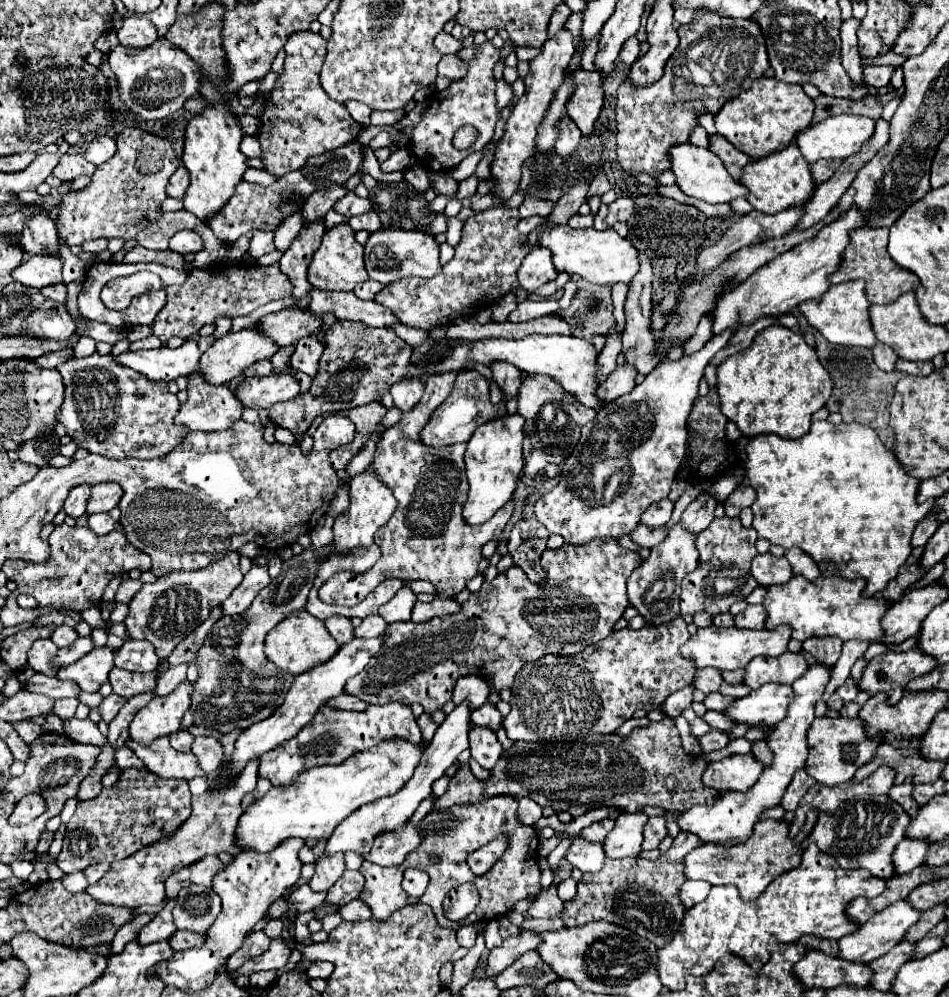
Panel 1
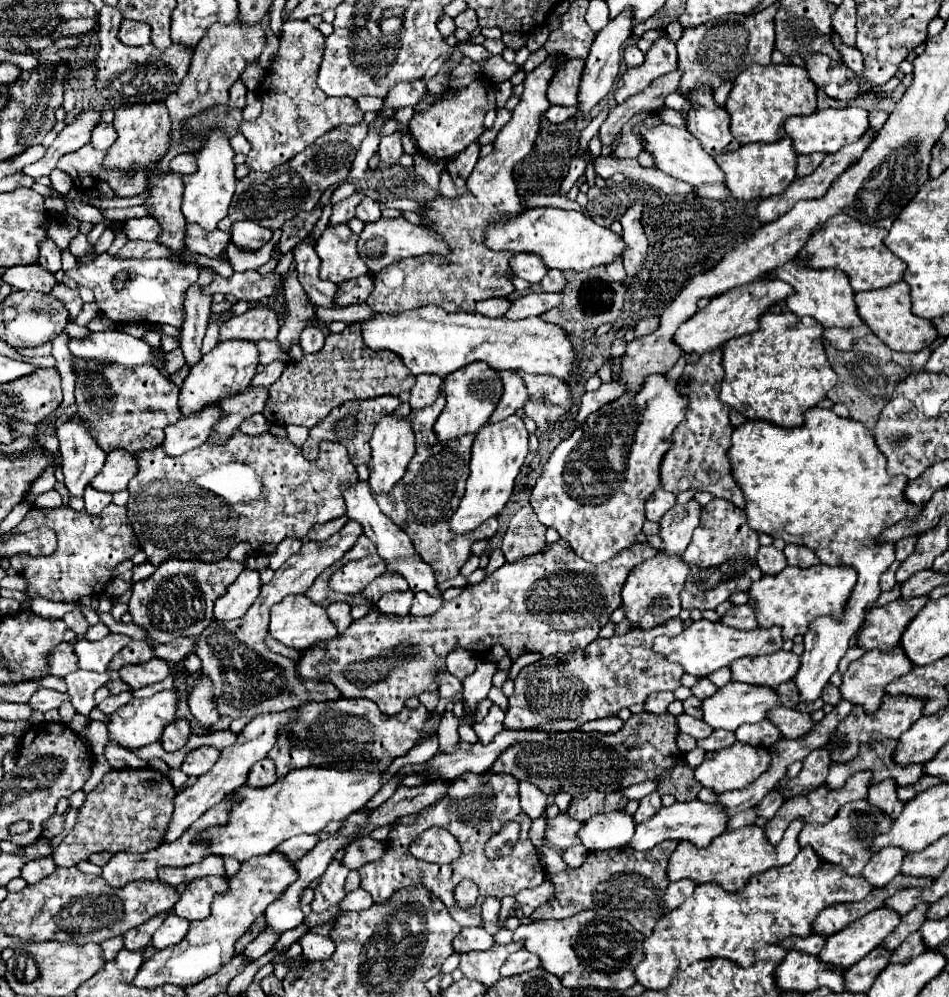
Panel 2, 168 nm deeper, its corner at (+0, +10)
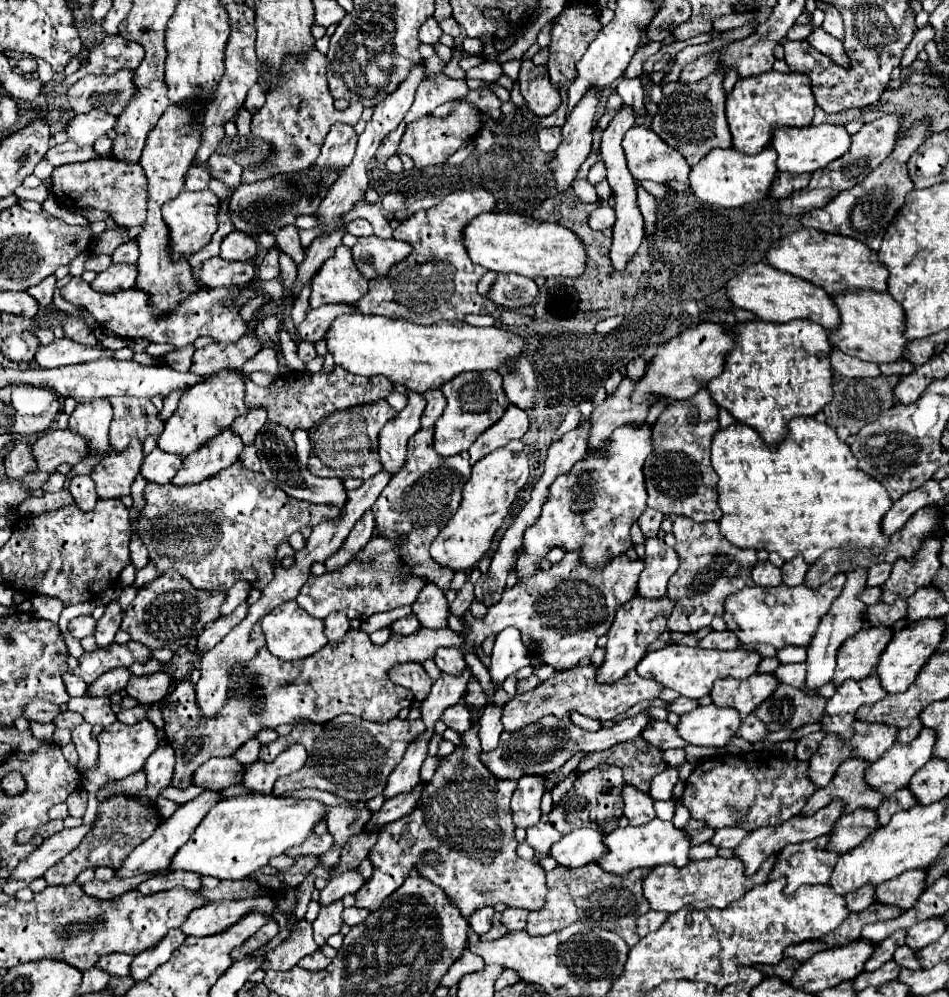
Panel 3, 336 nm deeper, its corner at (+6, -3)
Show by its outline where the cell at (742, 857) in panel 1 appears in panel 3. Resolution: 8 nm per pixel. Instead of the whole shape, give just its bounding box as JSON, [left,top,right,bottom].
[643,858,747,912]

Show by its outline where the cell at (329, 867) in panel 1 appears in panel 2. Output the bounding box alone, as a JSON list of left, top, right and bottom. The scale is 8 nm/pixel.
[311,859,349,913]

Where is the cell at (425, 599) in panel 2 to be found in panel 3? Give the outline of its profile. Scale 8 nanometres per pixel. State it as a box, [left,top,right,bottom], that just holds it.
[391,614,419,634]

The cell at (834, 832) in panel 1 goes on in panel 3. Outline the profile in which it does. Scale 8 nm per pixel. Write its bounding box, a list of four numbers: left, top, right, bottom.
[769,836,839,894]

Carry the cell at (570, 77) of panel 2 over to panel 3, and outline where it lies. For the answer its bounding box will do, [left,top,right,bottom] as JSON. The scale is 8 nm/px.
[517,60,561,116]

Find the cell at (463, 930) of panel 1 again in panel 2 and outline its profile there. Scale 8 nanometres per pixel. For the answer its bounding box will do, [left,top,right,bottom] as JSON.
[453,927,493,953]

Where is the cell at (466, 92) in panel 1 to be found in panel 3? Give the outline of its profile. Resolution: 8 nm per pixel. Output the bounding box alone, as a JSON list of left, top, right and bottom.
[397,102,481,168]

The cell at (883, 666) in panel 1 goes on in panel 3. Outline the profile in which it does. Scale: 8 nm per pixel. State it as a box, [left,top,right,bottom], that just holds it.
[821,676,887,738]

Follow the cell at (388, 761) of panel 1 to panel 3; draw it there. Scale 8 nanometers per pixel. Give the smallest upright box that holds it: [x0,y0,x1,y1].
[171,794,325,880]

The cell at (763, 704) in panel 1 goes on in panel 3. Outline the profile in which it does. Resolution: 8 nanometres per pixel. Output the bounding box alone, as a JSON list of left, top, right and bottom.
[677,706,739,748]

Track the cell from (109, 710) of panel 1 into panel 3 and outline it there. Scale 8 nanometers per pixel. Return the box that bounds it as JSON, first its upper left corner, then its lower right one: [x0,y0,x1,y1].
[67,696,117,726]

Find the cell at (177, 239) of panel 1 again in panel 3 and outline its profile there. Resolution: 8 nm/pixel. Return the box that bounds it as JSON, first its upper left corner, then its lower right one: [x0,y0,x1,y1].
[199,258,255,288]

